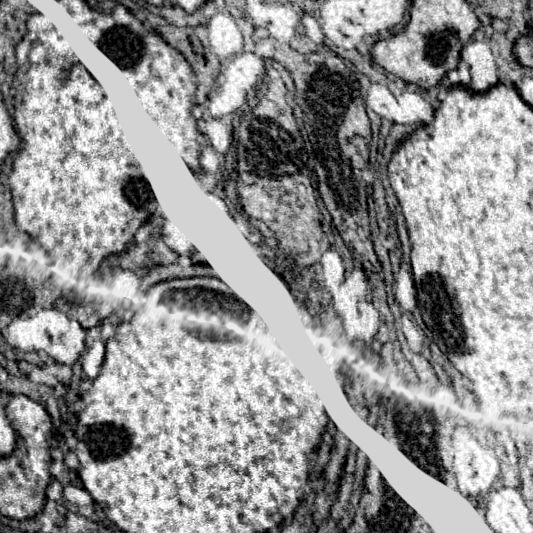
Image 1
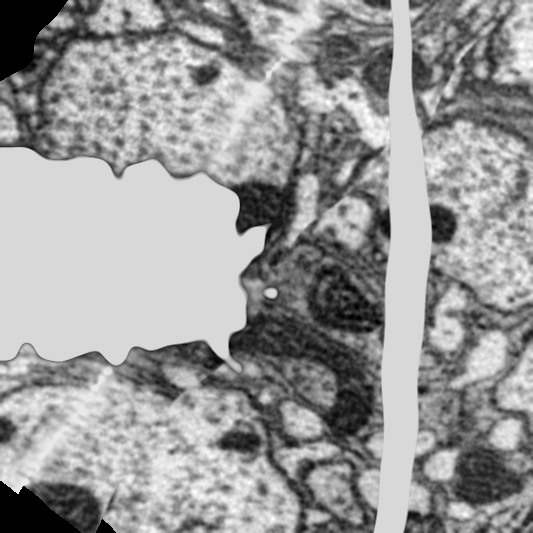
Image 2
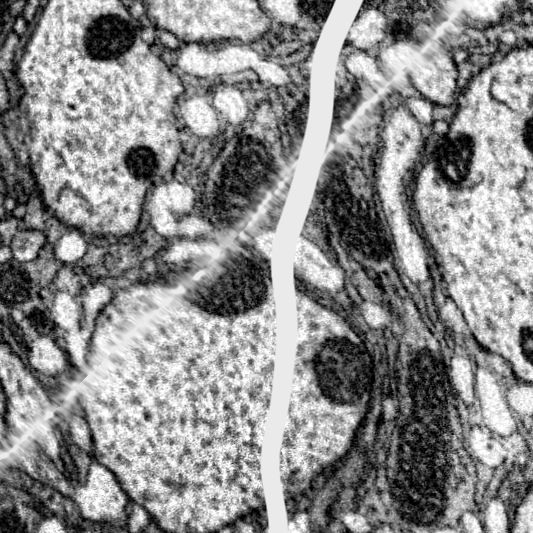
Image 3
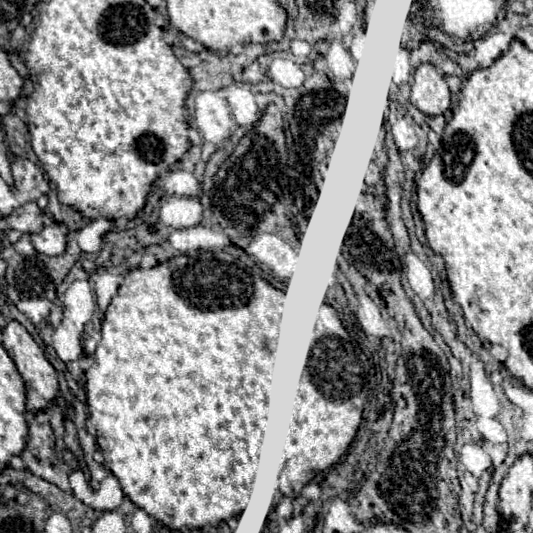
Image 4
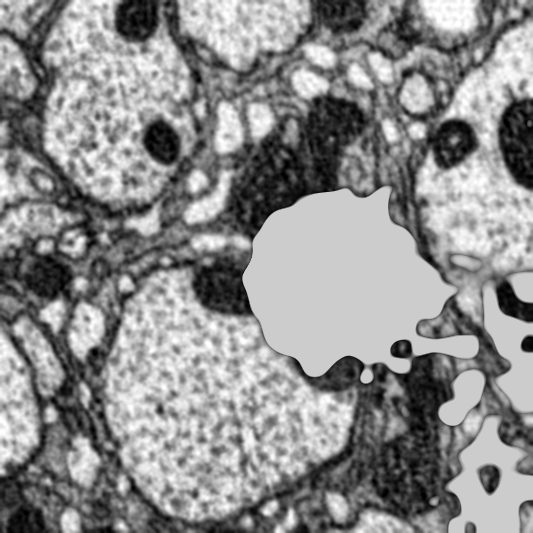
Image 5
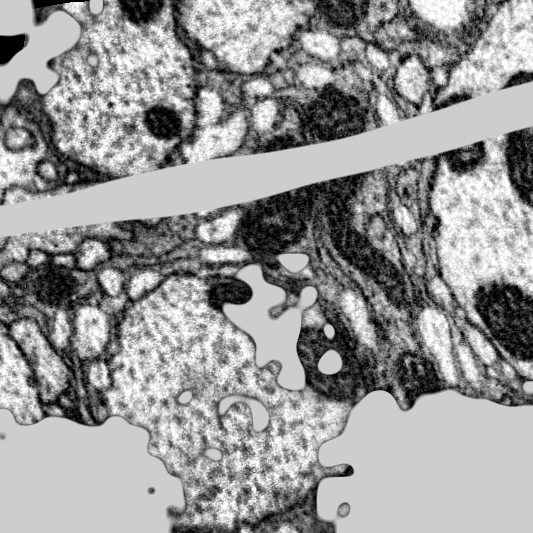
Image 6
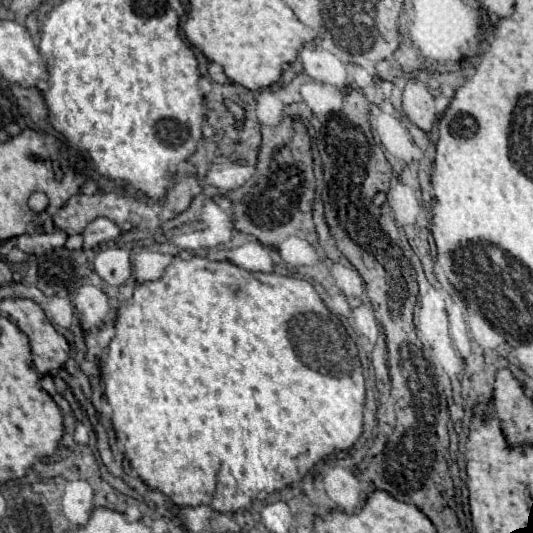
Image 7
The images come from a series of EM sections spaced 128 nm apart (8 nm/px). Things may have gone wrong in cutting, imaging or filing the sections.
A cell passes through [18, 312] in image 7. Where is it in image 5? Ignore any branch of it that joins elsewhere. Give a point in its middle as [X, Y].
[50, 375]

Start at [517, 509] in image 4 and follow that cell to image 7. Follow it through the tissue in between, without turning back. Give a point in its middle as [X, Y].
[520, 424]

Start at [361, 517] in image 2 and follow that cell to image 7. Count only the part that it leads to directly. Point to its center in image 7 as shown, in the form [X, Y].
[418, 101]

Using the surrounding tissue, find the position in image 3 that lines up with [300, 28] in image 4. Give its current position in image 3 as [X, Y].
[300, 37]

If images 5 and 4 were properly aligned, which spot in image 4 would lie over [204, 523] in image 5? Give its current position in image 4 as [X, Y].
[193, 519]

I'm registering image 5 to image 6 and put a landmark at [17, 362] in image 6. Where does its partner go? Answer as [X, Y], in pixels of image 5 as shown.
[14, 347]

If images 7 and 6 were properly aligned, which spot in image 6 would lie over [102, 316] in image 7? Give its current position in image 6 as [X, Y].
[104, 327]

